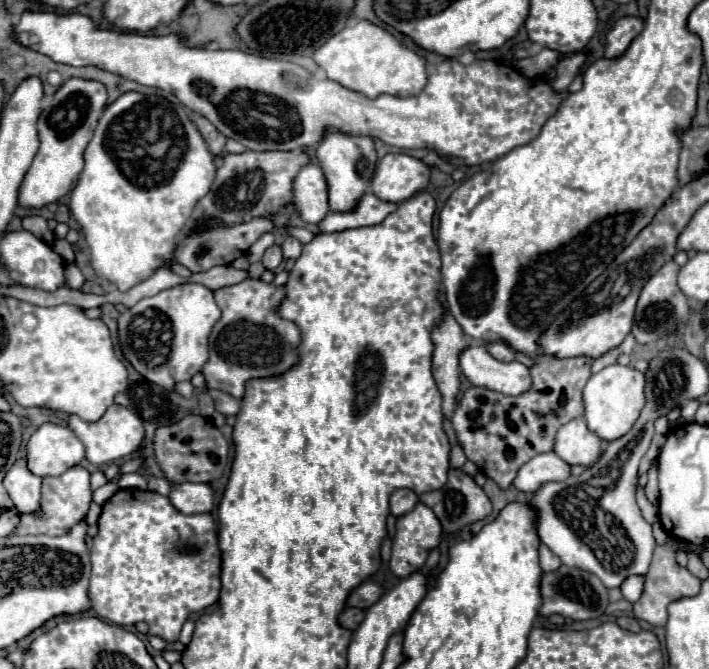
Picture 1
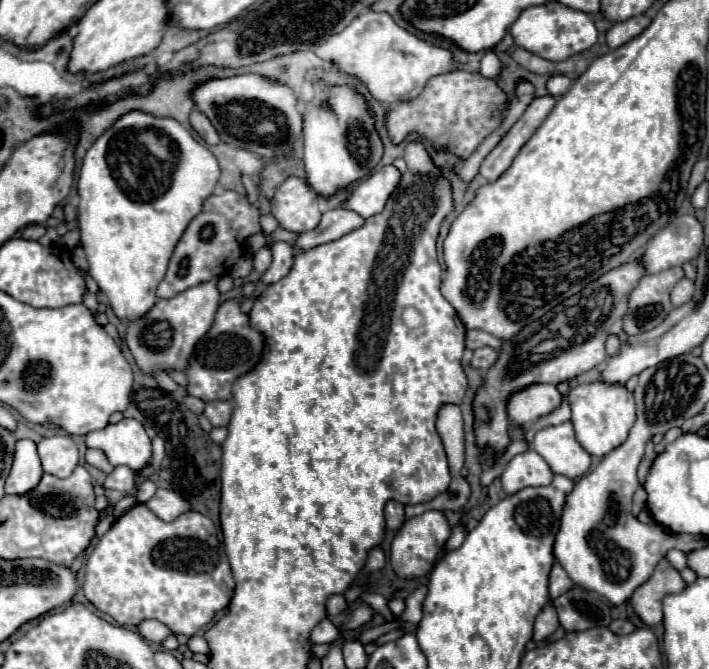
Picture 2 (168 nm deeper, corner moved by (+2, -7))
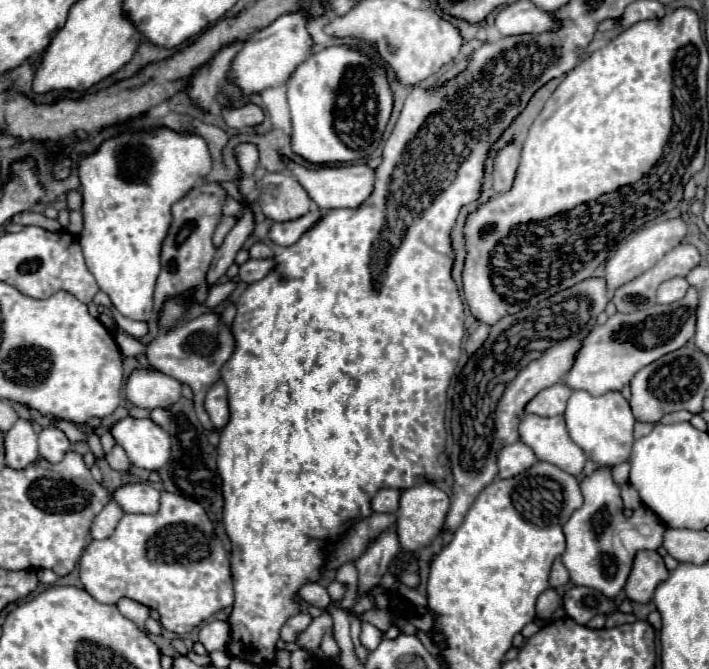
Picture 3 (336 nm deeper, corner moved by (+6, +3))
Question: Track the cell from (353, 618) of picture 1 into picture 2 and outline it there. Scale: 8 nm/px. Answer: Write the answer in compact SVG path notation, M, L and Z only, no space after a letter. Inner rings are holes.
M322 620L318 622L318 626L314 626L314 630L310 632L310 642L312 644L330 644L332 640L338 638L338 628L330 622L330 620Z

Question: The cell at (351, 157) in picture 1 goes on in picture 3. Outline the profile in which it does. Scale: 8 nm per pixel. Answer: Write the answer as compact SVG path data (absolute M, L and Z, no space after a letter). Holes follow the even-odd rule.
M330 46L302 62L290 80L292 150L310 164L366 160L380 144L392 112L386 72L348 46Z

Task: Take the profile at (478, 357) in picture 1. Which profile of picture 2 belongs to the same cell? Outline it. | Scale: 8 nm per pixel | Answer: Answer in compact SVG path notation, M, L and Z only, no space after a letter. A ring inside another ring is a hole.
M532 384L508 400L508 414L518 426L530 426L538 418L554 412L562 402L562 394L552 384Z

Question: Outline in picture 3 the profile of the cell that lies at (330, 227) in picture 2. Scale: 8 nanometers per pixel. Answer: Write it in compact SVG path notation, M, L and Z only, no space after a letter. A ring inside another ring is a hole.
M314 208L312 212L308 212L306 216L298 218L298 220L290 220L290 222L280 222L280 224L274 224L270 228L270 238L274 244L278 246L292 246L294 242L300 240L300 236L310 230L312 226L316 226L320 220L322 220L324 212Z

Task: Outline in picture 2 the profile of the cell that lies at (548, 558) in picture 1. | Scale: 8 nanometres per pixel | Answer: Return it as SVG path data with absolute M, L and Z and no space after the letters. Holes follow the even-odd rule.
M554 564L550 572L550 596L556 598L558 594L562 594L562 590L570 590L570 586L574 586L574 582L568 578L560 564Z

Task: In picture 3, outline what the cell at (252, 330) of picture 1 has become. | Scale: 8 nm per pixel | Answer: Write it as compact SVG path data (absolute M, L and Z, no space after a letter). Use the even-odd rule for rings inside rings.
M210 310L210 312L206 312L194 320L178 324L170 332L160 332L158 338L148 344L146 356L148 356L150 364L154 368L158 368L162 374L168 374L168 376L176 378L178 382L188 384L192 388L196 416L206 430L212 430L214 424L208 418L202 402L204 402L208 388L220 380L220 368L234 354L234 348L236 348L236 340L234 340L230 326L222 322L222 316L218 312Z

